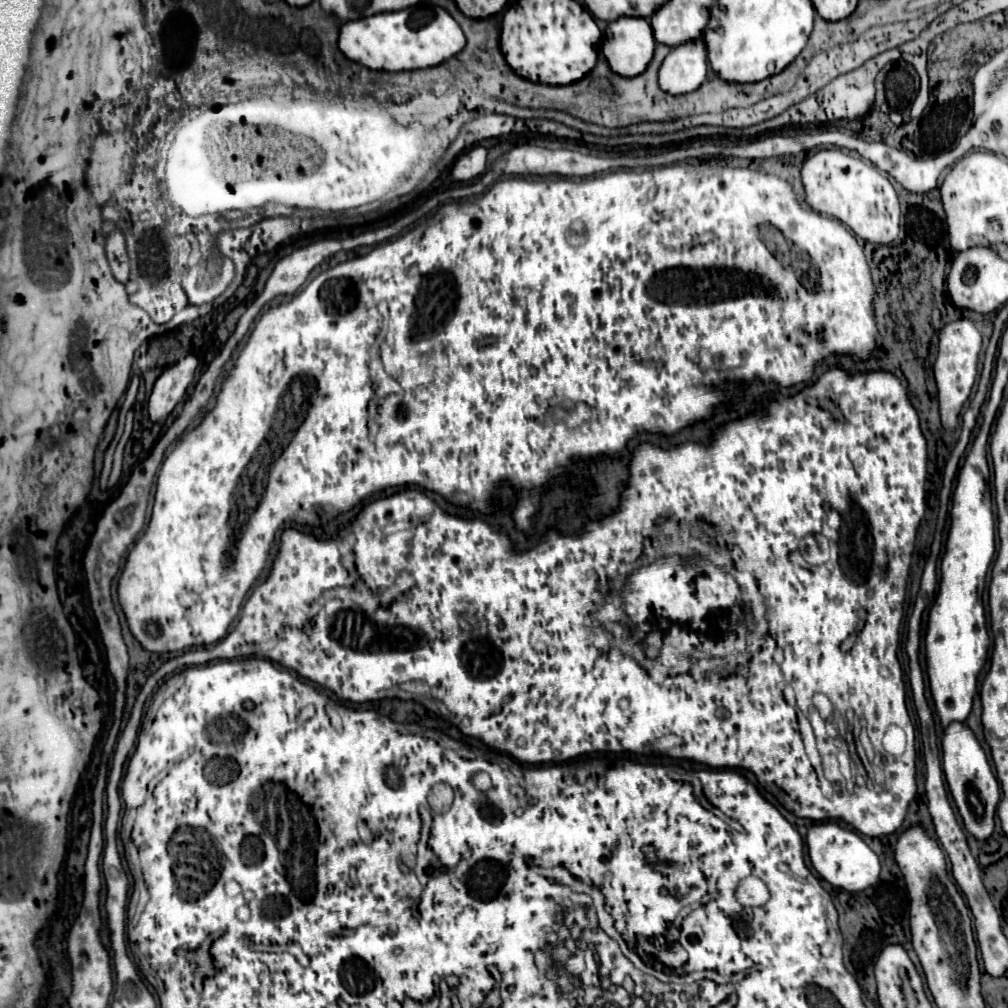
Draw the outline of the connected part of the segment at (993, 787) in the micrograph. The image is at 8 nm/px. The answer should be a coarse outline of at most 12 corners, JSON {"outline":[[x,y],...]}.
{"outline":[[966,724],[946,728],[942,770],[964,828],[994,832],[1000,786]]}

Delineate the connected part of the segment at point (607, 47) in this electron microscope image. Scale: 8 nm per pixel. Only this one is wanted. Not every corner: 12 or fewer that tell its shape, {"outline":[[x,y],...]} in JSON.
{"outline":[[622,16],[602,44],[612,72],[646,70],[654,36],[646,20]]}

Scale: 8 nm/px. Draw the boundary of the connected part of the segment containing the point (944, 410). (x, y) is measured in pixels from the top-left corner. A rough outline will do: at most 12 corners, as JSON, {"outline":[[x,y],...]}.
{"outline":[[972,320],[940,330],[934,376],[940,420],[954,430],[982,336]]}

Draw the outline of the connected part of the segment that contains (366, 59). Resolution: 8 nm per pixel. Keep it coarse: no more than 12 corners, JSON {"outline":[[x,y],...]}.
{"outline":[[420,2],[344,22],[338,48],[370,70],[432,68],[466,38]]}

